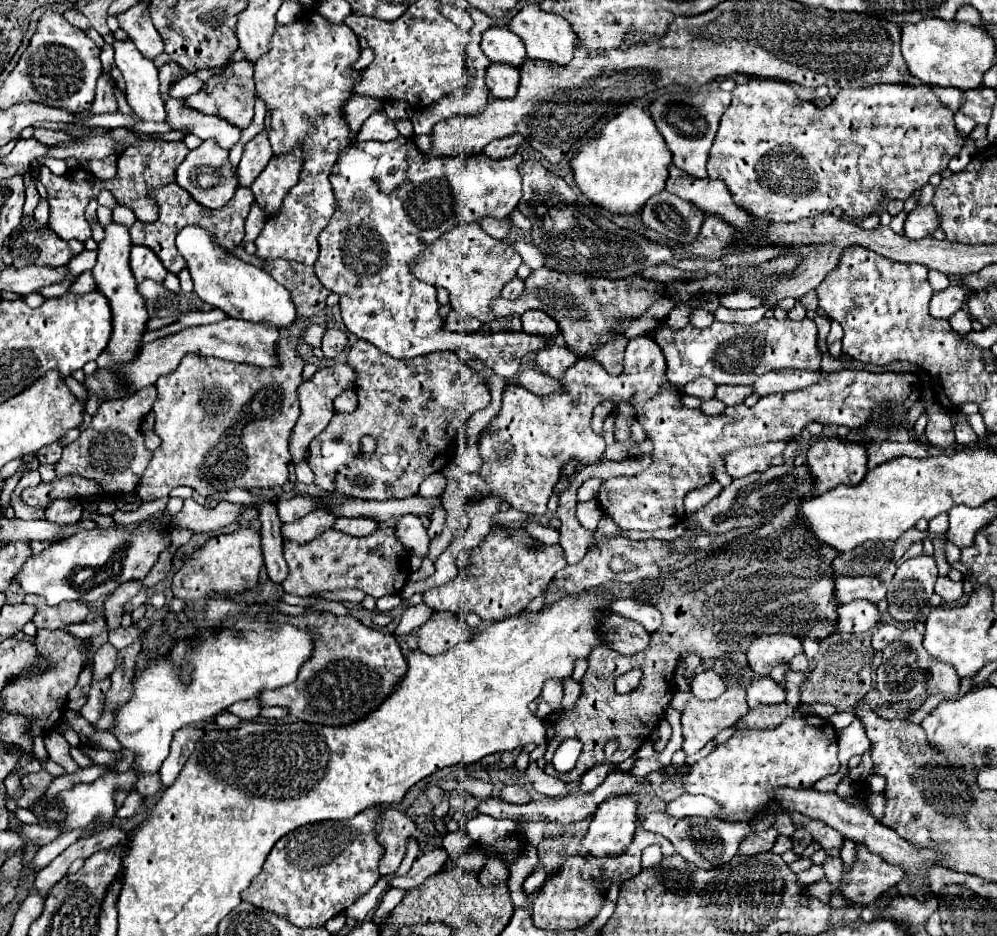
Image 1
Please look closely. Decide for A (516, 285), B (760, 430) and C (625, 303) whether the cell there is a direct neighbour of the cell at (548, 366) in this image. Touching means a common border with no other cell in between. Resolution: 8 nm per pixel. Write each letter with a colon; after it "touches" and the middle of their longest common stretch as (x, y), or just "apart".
A: apart
B: touches (568, 367)
C: touches (572, 351)

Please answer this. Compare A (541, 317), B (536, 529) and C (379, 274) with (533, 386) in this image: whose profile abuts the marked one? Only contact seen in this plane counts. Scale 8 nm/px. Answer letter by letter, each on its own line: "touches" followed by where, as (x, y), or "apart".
A: apart
B: apart
C: touches (516, 374)

